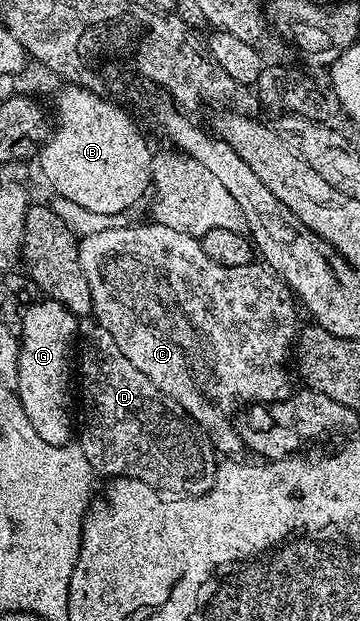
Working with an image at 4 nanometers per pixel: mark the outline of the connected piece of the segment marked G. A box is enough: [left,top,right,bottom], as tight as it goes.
[17,298,81,444]

